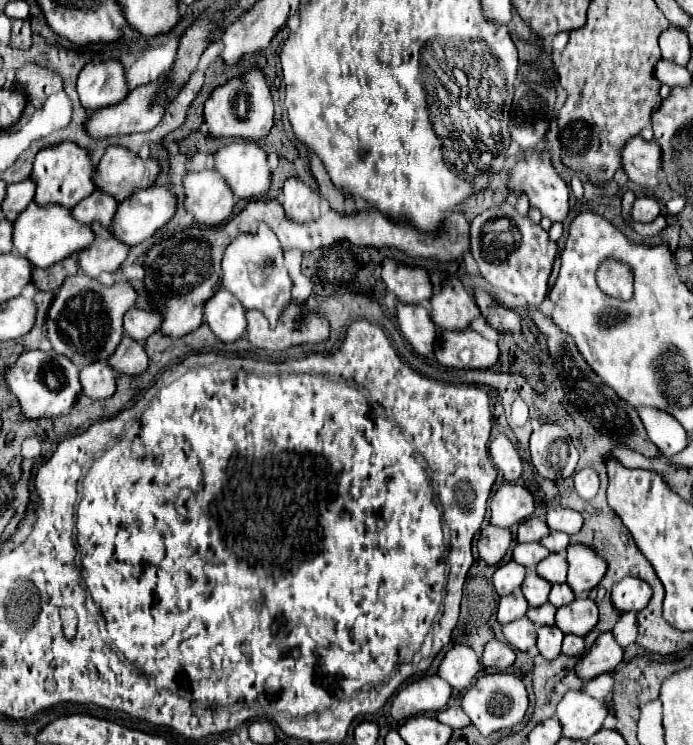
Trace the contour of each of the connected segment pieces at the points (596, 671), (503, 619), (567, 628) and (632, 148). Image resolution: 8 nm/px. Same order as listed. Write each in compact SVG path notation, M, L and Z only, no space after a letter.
M611 632L601 634L595 644L583 654L583 658L575 666L575 674L587 682L595 676L601 676L605 672L613 672L623 660L623 650L615 642Z
M517 590L509 596L503 596L499 600L499 608L497 608L497 622L499 624L509 624L513 620L519 620L525 616L529 604L525 602L525 596Z
M575 598L569 606L561 606L555 616L555 626L563 634L585 636L597 624L597 606L589 598Z
M633 136L629 138L629 142L625 142L623 150L621 150L621 168L627 174L627 178L635 184L639 184L641 188L657 188L657 172L661 168L661 150L657 146L657 142L645 142L641 136Z

